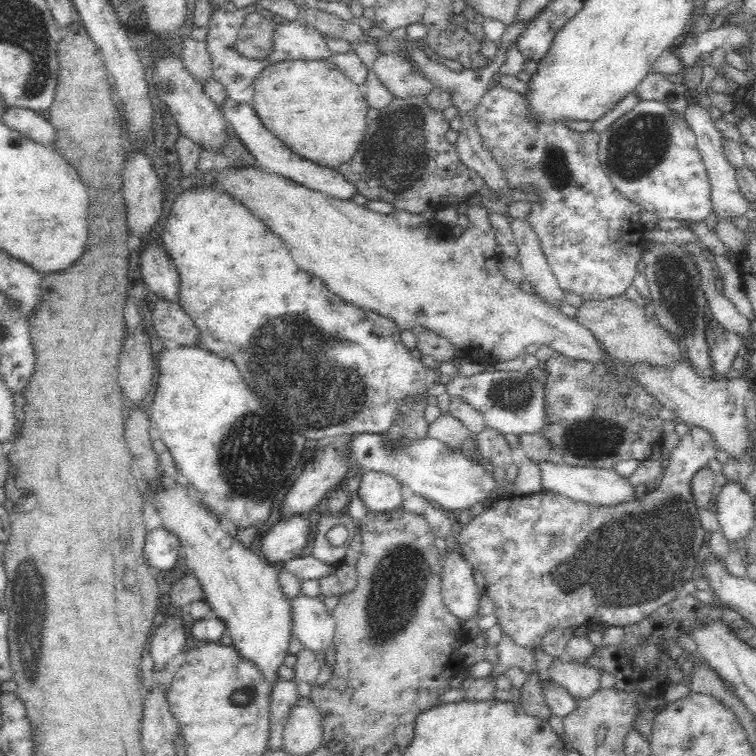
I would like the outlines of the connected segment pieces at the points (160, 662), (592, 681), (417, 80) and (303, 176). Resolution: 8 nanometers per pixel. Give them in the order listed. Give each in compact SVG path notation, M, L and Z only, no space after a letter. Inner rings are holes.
M176 614L166 616L150 639L149 652L155 664L154 670L163 670L176 654L187 648L184 620Z
M554 656L547 676L556 684L563 686L575 700L592 696L600 687L596 667L565 656Z
M380 55L373 63L373 70L393 96L428 95L434 88L404 57Z
M228 100L228 106L224 110L223 117L229 121L229 126L238 133L238 137L244 141L248 151L254 155L257 164L270 172L277 172L282 176L287 176L295 180L298 184L303 184L312 190L324 192L329 196L342 200L350 200L354 194L359 193L358 185L346 178L346 175L339 170L339 167L332 168L318 164L313 160L308 160L296 152L288 149L280 140L276 139L270 131L260 122L253 110L252 104L238 103Z

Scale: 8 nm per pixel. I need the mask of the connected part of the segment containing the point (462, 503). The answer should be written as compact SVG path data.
M361 433L353 440L353 458L364 470L380 470L390 473L404 484L409 485L414 493L421 494L439 508L452 515L472 508L476 504L494 502L514 495L514 484L504 476L501 480L488 472L480 457L470 458L460 449L450 448L439 440L429 438L413 442L407 449L400 449L388 457L380 447L380 434Z

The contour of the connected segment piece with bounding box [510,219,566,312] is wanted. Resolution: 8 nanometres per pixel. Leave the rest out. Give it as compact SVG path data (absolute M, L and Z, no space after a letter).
M524 219L516 220L510 225L518 249L516 261L521 265L525 279L530 282L534 295L542 302L562 312L564 289L560 288L557 278L548 267L544 253L540 251L540 241L532 233Z

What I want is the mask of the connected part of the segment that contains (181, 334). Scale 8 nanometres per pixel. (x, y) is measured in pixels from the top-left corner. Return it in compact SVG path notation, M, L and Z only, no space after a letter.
M174 298L155 300L153 328L161 341L176 340L182 345L192 345L196 338L196 325L185 313L180 301Z

